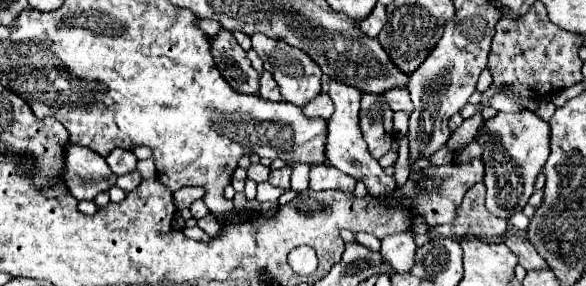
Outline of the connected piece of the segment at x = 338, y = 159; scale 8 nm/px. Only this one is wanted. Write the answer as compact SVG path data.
M330 81L330 91L328 95L332 97L336 111L332 113L332 117L326 121L328 123L328 135L326 135L326 163L344 171L346 175L364 181L364 185L368 187L370 195L384 195L396 189L396 181L394 177L388 177L384 173L384 169L378 165L378 161L368 153L366 143L362 139L362 131L358 125L358 111L360 111L360 97L362 93L356 87L348 87L336 81Z

